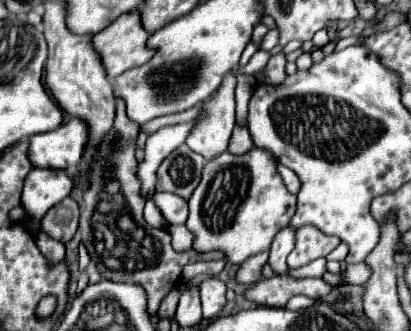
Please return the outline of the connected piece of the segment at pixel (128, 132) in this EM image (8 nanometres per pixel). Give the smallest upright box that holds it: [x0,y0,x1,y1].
[80,98,224,314]

